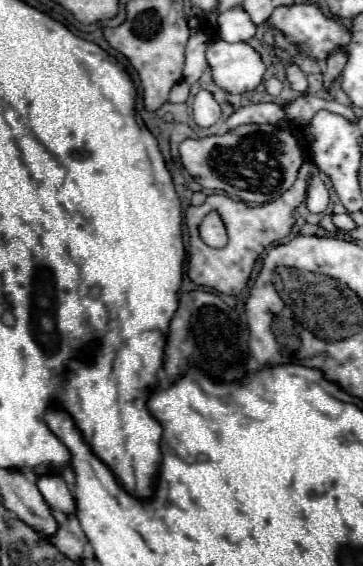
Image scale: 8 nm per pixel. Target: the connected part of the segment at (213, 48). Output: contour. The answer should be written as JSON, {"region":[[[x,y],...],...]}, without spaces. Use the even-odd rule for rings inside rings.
{"region":[[[204,26],[204,30],[208,32],[210,40],[208,40],[208,48],[206,48],[206,60],[210,64],[210,70],[212,70],[212,82],[230,92],[230,94],[244,94],[244,92],[250,92],[250,90],[256,90],[262,80],[264,80],[264,74],[266,74],[266,66],[262,62],[262,56],[248,44],[248,42],[236,42],[236,44],[230,44],[230,42],[224,42],[212,26]]]}

